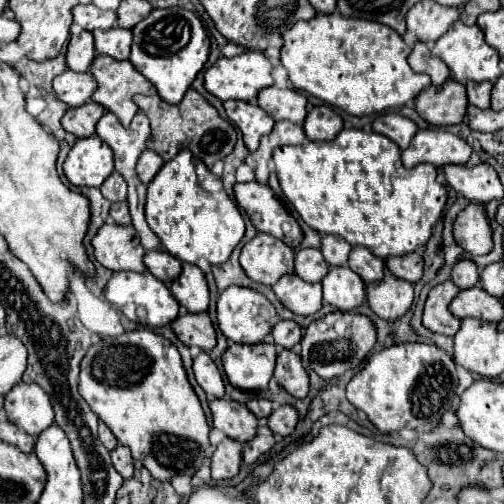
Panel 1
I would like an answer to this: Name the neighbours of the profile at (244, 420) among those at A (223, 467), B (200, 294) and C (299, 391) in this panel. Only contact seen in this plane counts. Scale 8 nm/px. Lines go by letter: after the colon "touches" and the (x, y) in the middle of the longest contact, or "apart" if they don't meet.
A: touches (234, 439)
B: apart
C: apart

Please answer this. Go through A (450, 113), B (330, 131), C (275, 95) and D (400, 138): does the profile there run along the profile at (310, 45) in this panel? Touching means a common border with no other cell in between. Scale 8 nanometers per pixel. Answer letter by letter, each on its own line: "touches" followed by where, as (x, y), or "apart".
A: touches (421, 91)
B: touches (329, 105)
C: touches (296, 89)
D: touches (387, 111)

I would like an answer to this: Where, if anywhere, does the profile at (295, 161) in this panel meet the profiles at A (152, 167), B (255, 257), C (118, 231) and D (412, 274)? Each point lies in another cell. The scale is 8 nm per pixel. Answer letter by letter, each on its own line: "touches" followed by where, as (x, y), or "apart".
A: apart
B: apart
C: apart
D: touches (400, 255)

